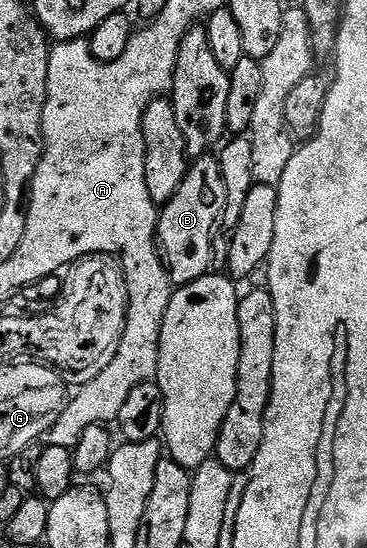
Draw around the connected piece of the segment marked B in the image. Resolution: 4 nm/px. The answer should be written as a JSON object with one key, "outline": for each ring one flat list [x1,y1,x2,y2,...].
{"outline":[[216,156,198,157,185,172,183,183,179,183,179,191,171,195,166,205,160,206,157,219,157,239,169,271,170,282,177,287,194,282,195,279,206,276,212,268,213,234,225,213,227,203,227,183,223,179,221,162]]}

